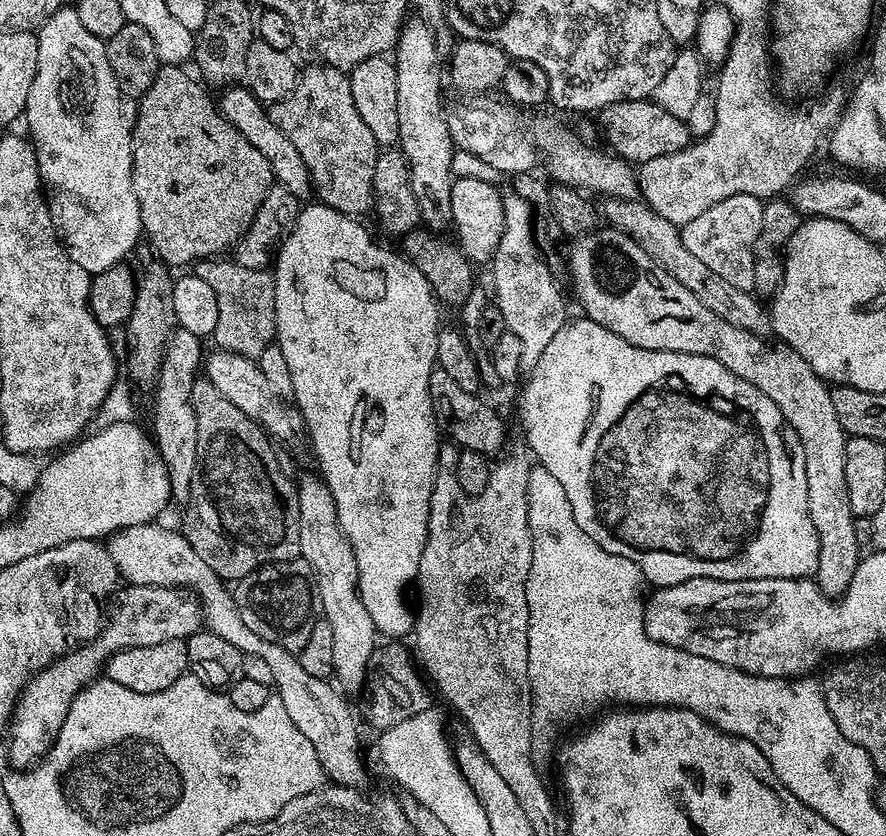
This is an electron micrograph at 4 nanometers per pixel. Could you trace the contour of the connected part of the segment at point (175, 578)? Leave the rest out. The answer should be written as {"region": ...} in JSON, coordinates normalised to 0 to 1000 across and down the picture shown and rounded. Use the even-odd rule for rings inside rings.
{"region":[[[173,624],[139,632],[121,647],[122,661],[129,667],[137,690],[144,699],[205,703],[220,709],[226,719],[228,742],[234,755],[255,763],[255,768],[269,773],[277,785],[290,785],[302,793],[309,806],[310,831],[318,835],[318,844],[323,844],[323,854],[327,854],[332,868],[336,868],[336,873],[350,883],[367,929],[379,940],[410,944],[415,923],[411,920],[411,904],[406,901],[406,876],[402,872],[402,861],[392,840],[387,837],[389,834],[370,813],[353,811],[349,804],[341,801],[335,781],[309,768],[300,768],[300,763],[291,763],[291,758],[287,758],[287,754],[273,744],[273,734],[269,734],[266,714],[258,700],[246,687],[242,687],[242,682],[237,682],[228,667],[223,667],[207,635],[199,633],[198,636],[183,628]]]}

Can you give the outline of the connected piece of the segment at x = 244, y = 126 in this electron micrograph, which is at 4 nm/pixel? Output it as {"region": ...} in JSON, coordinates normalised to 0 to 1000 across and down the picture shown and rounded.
{"region":[[[258,103],[247,111],[246,128],[248,135],[264,151],[264,156],[269,156],[269,160],[273,160],[273,165],[278,165],[278,170],[282,170],[282,175],[292,179],[296,189],[300,189],[300,194],[307,196],[310,219],[323,222],[327,232],[340,237],[353,233],[352,214],[345,203],[345,194],[341,194],[341,184],[336,184],[332,170],[327,170],[327,165],[323,165],[323,160],[318,160],[314,151],[309,151],[309,146],[302,140],[302,129],[293,123],[286,110],[275,103]]]}

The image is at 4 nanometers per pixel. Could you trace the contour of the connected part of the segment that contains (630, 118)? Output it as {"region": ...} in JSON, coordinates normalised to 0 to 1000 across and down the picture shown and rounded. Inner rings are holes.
{"region":[[[736,117],[693,122],[678,129],[675,141],[677,153],[686,166],[685,176],[701,191],[718,199],[734,194],[734,189],[747,189],[747,184],[761,184],[775,177],[779,171],[775,147],[761,141],[761,136],[755,136],[753,132],[747,132],[747,127],[743,127]]]}

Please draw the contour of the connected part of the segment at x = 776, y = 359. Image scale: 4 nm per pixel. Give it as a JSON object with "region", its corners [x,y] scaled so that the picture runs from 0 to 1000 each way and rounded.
{"region":[[[682,270],[682,274],[679,273],[658,278],[657,281],[649,283],[642,291],[646,293],[641,297],[641,321],[646,324],[646,344],[650,348],[650,354],[655,358],[656,366],[659,367],[658,377],[665,383],[675,385],[675,390],[679,390],[684,395],[698,400],[698,404],[702,404],[725,419],[769,421],[770,423],[788,423],[797,428],[806,428],[809,437],[819,438],[819,443],[833,447],[833,452],[842,452],[842,457],[847,457],[847,462],[856,462],[856,467],[860,467],[860,471],[865,471],[865,476],[869,476],[869,481],[874,481],[874,486],[878,486],[878,490],[883,490],[883,500],[893,510],[896,519],[901,519],[901,529],[905,529],[905,538],[907,539],[907,551],[910,553],[910,600],[914,610],[914,624],[919,624],[919,634],[923,634],[923,677],[919,685],[919,693],[921,700],[928,706],[928,711],[947,715],[957,705],[959,691],[966,685],[966,679],[973,669],[973,659],[971,660],[971,641],[966,638],[968,622],[959,610],[959,590],[955,587],[955,529],[957,528],[957,522],[950,514],[950,505],[946,505],[946,495],[941,495],[941,481],[939,480],[936,461],[927,450],[919,447],[919,443],[914,443],[910,428],[905,428],[900,421],[895,421],[885,414],[877,414],[875,410],[871,410],[872,413],[866,411],[862,408],[863,403],[861,401],[844,397],[840,392],[828,390],[824,385],[810,380],[810,376],[806,376],[806,371],[797,371],[797,366],[792,366],[792,361],[788,361],[788,356],[783,356],[783,352],[779,352],[779,347],[774,347],[774,342],[770,342],[770,337],[765,337],[765,333],[756,333],[756,328],[752,328],[752,323],[747,323],[747,318],[738,315],[734,309],[734,304],[729,304],[729,299],[725,299],[725,294],[720,294],[720,289],[716,289],[716,285],[708,282],[701,273],[694,270]]]}

